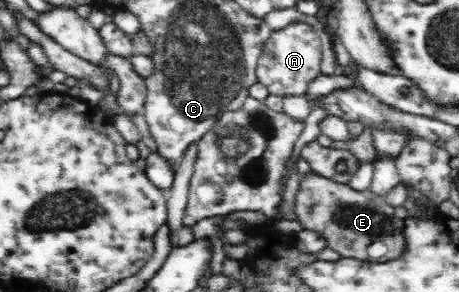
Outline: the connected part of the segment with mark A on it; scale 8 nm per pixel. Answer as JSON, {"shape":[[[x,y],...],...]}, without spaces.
{"shape":[[[302,21],[288,24],[282,30],[271,32],[270,38],[266,41],[256,66],[258,82],[264,84],[272,95],[305,96],[310,82],[321,72],[321,54],[320,37],[310,24]]]}

